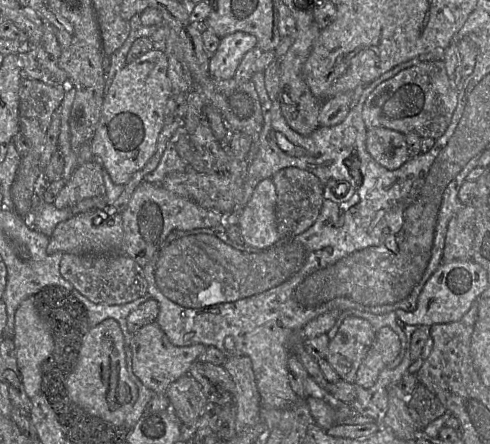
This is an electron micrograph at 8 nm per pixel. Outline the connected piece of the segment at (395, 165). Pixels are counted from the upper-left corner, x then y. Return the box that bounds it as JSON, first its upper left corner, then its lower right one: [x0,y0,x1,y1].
[366,128,410,170]

